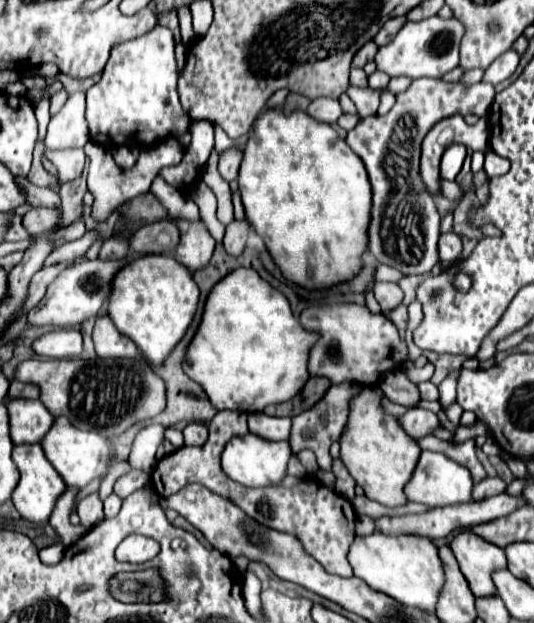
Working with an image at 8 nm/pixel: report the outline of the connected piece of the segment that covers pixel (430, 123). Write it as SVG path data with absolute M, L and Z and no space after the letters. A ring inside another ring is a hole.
M414 79L412 85L398 95L396 105L386 115L372 115L348 131L346 143L364 161L370 175L374 207L370 223L370 251L374 257L408 275L428 273L438 263L440 213L418 173L420 145L426 131L450 115L486 115L494 101L490 83L464 87L460 83L444 83L442 79Z

